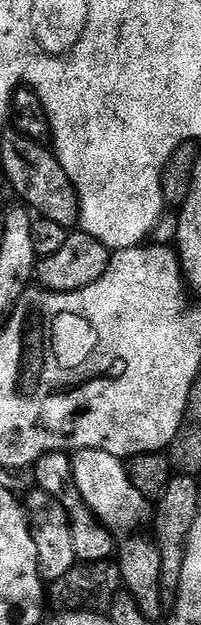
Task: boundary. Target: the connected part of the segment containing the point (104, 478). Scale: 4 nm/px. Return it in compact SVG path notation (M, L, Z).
M83 449L72 457L74 467L74 483L78 483L78 491L90 507L90 511L113 534L132 533L144 520L149 520L150 505L142 494L134 487L128 474L128 466L123 460L106 451Z

